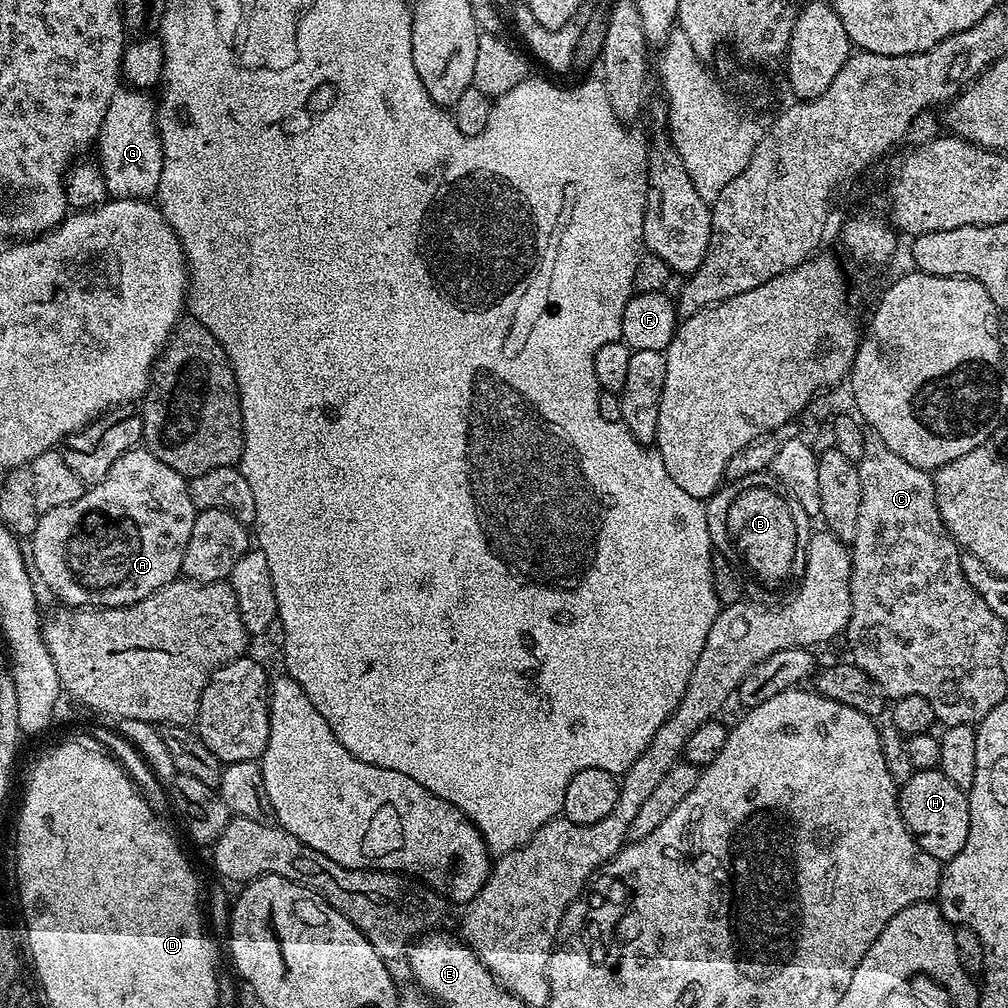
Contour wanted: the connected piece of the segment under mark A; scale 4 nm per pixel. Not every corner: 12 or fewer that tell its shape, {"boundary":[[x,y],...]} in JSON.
{"boundary":[[147,447],[42,514],[61,605],[126,608],[181,575],[197,511]]}

